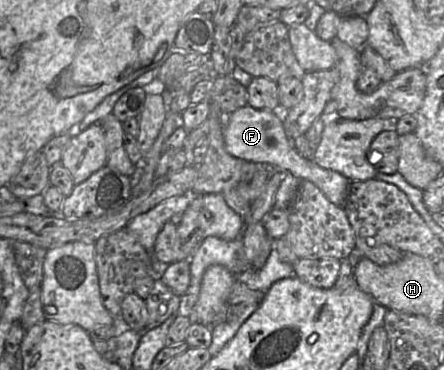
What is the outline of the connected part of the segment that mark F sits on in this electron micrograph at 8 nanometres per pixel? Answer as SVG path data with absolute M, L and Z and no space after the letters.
M245 105L228 116L227 125L223 129L223 139L226 151L233 157L290 173L300 181L310 181L330 202L337 206L345 205L351 181L336 171L322 168L314 159L299 155L285 132L280 111L259 110Z

